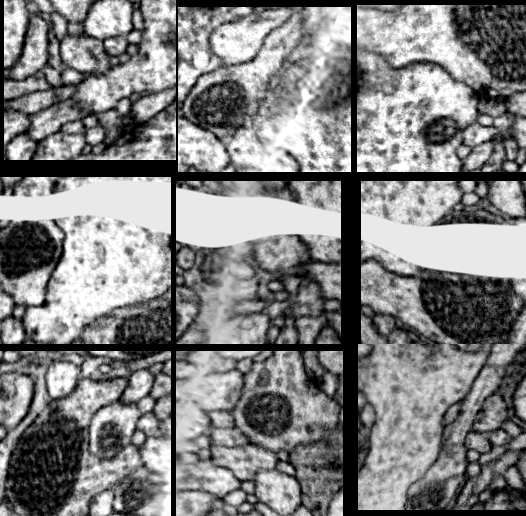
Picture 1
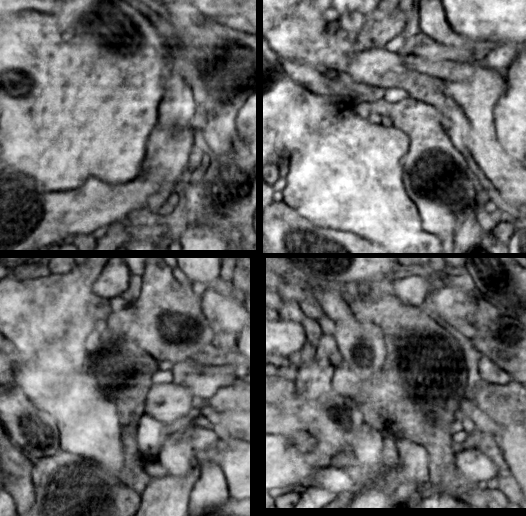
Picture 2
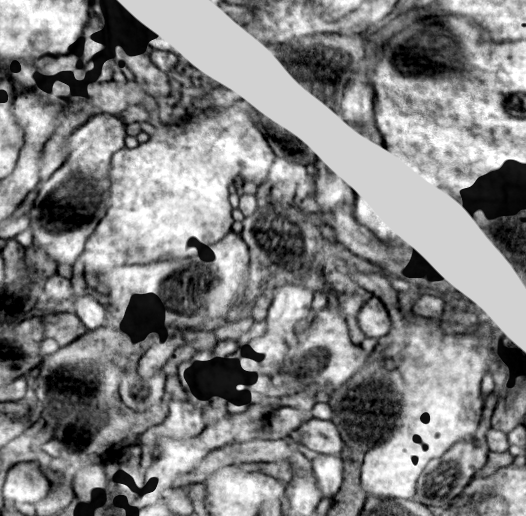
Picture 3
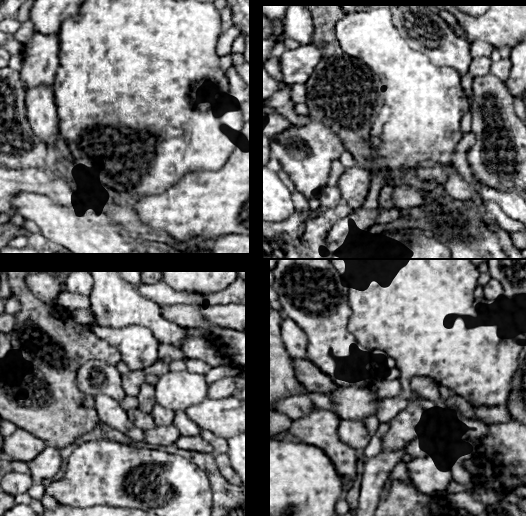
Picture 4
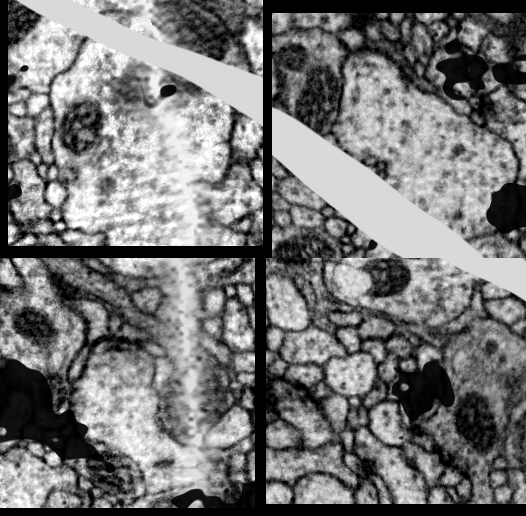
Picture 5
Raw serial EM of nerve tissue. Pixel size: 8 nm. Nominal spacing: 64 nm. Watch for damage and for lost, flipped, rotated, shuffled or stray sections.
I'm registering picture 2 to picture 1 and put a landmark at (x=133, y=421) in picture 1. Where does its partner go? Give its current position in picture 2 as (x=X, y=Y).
(x=339, y=337)

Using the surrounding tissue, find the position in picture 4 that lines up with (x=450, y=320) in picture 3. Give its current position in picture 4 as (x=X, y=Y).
(x=429, y=180)

